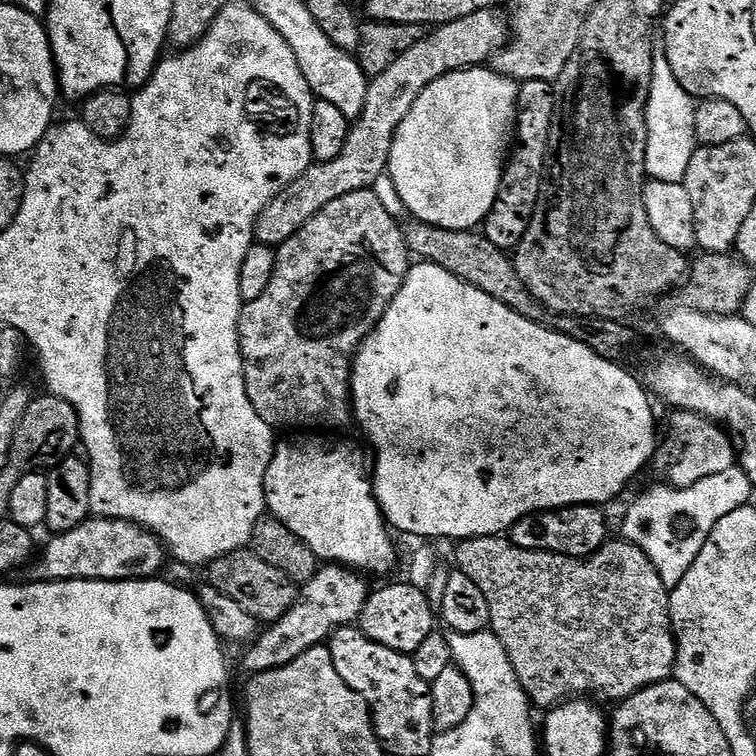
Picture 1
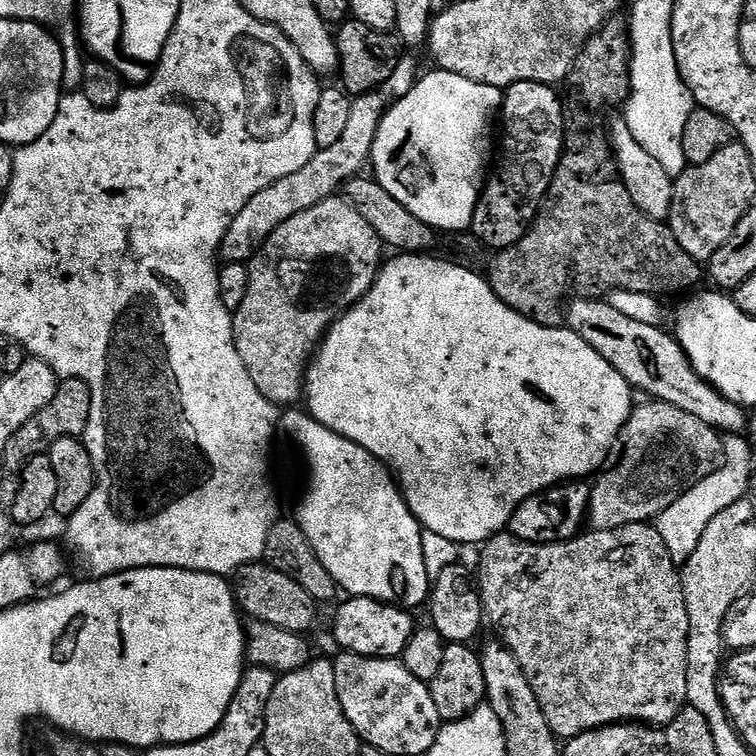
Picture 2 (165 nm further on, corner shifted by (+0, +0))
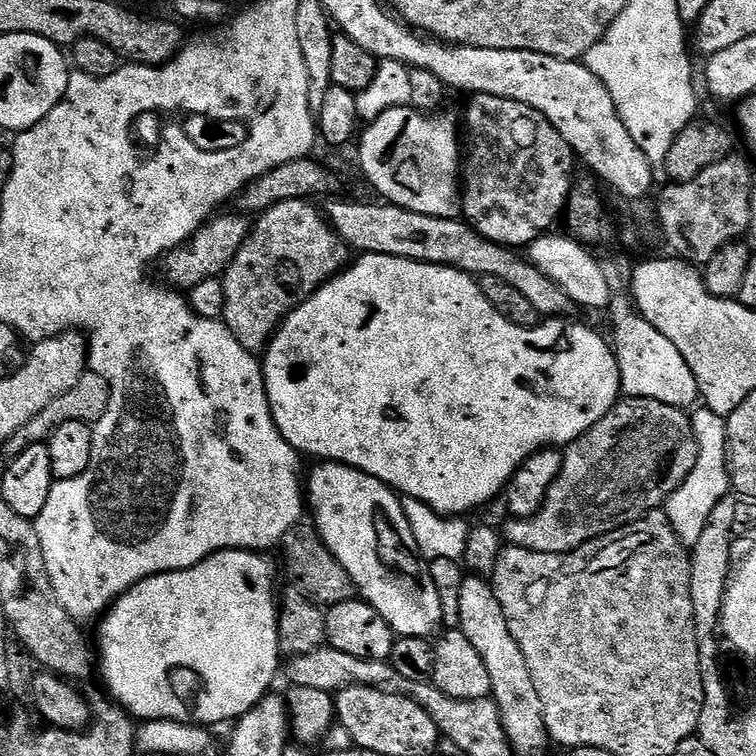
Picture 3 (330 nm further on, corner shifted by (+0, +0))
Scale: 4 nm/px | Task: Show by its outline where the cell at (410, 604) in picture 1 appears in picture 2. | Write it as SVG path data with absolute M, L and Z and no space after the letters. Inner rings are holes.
M353 596L345 601L332 620L332 636L336 639L337 649L379 660L403 657L406 642L410 642L418 627L417 621L412 621L413 613L409 609L384 604L369 596Z

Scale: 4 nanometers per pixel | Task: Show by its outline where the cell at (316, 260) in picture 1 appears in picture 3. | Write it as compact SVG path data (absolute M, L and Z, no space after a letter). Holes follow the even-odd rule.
M283 200L270 210L259 213L257 220L260 221L251 225L242 250L238 250L234 262L230 262L228 271L222 277L226 290L224 325L228 327L230 334L234 334L234 338L238 338L247 352L263 353L284 319L349 263L348 244L342 242L342 238L328 223L328 217L316 206L307 200Z

